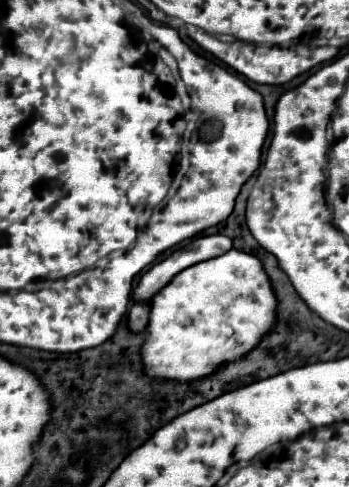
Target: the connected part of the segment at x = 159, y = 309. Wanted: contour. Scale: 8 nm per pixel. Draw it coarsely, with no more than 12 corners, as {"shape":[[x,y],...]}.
{"shape":[[245,252],[151,300],[147,374],[191,382],[251,352],[277,298]]}

